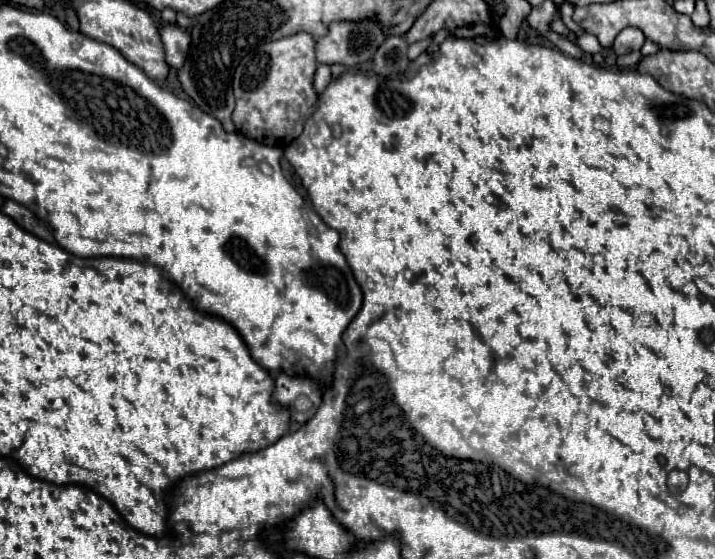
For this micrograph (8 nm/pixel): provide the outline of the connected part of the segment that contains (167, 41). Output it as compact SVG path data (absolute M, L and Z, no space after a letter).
M166 24L160 28L160 36L166 50L166 62L174 68L184 66L184 58L188 56L188 46L190 46L188 32L184 32L174 24Z

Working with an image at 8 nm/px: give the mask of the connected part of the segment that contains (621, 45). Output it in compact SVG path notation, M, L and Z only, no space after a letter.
M624 28L618 36L616 36L616 40L614 40L614 44L612 44L612 52L614 54L628 54L628 52L632 52L632 50L640 50L640 46L644 44L644 34L638 30L638 28Z

